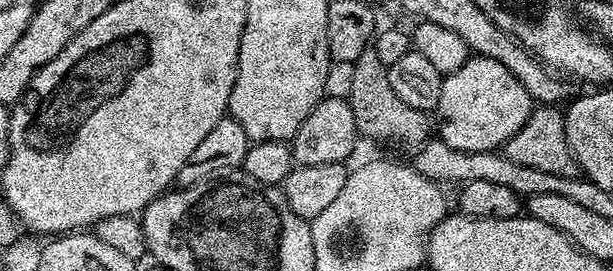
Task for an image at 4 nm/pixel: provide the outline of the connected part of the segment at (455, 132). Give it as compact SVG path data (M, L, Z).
M469 56L468 62L458 71L447 74L442 83L442 95L438 95L438 103L435 112L440 113L440 133L439 140L444 141L450 147L458 151L473 153L474 151L496 151L513 137L519 129L526 123L526 119L532 113L534 102L532 96L502 67L502 63L494 63L494 59L489 57Z

